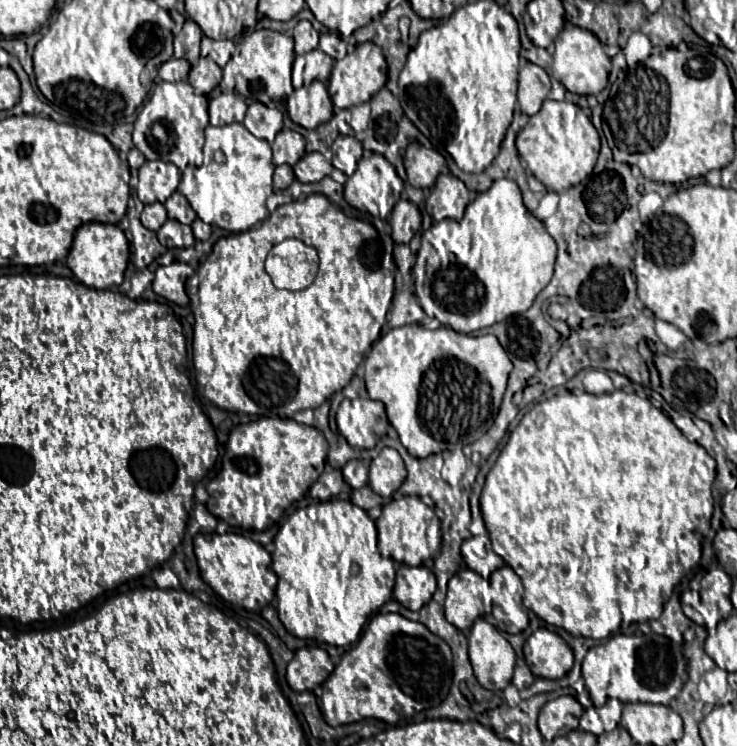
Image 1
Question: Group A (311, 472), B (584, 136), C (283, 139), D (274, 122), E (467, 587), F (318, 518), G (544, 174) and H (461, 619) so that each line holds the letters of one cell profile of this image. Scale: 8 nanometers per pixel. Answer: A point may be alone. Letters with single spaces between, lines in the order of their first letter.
A
B G
C
D
E H
F

